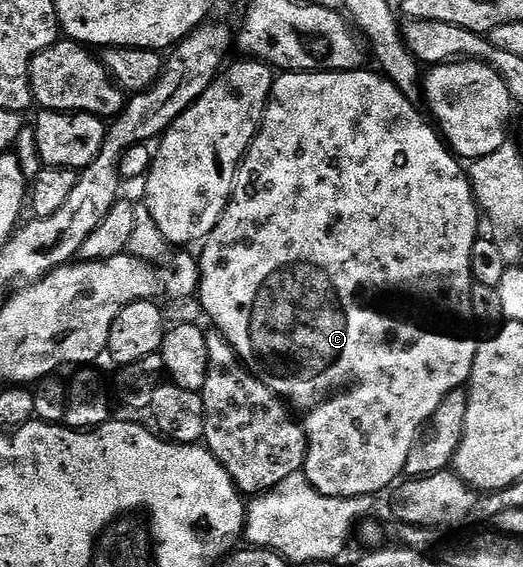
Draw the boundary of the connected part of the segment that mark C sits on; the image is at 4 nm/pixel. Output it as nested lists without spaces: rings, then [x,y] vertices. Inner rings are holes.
[[[367,70],[289,71],[272,82],[263,123],[239,165],[231,200],[213,233],[203,240],[203,252],[197,255],[197,300],[202,314],[211,318],[210,326],[227,338],[243,366],[298,412],[307,435],[307,459],[303,462],[302,474],[307,476],[313,489],[342,499],[375,497],[378,491],[386,492],[403,475],[413,445],[419,442],[423,428],[433,413],[437,413],[441,401],[445,401],[449,393],[460,390],[471,378],[477,346],[476,340],[471,340],[463,328],[467,294],[473,282],[470,254],[481,235],[481,212],[471,192],[468,172],[449,150],[440,132],[419,116],[420,108],[410,103],[382,74],[374,75]]]

